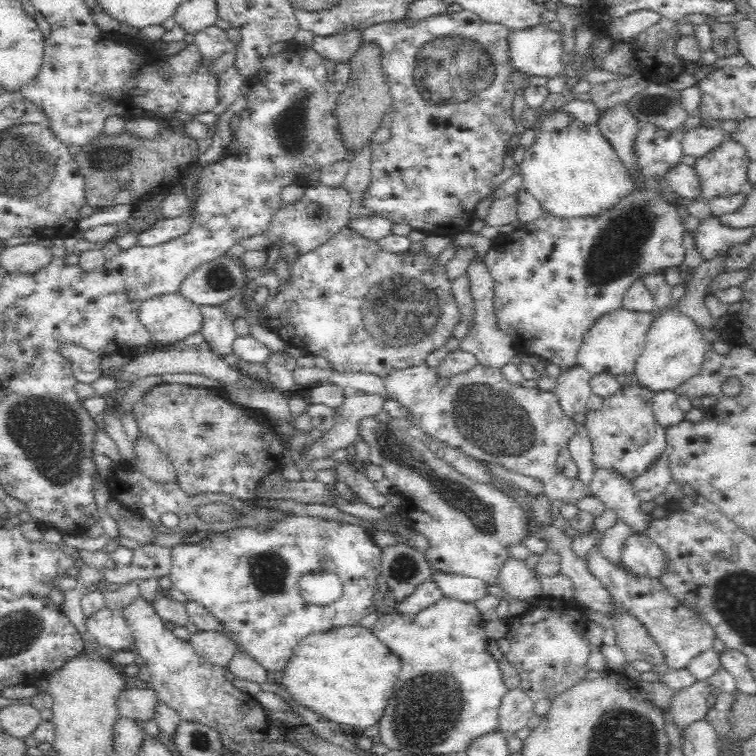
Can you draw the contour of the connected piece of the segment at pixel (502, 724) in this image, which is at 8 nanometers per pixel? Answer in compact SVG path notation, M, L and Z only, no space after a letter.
M520 687L510 689L502 698L499 708L498 731L516 732L526 728L534 715L534 701Z

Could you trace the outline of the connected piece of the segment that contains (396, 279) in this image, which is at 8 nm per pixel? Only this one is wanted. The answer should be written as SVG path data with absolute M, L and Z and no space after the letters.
M346 226L322 244L300 256L290 270L289 281L280 284L264 308L252 302L258 324L274 330L282 340L306 354L326 358L334 373L368 373L384 379L393 371L421 366L428 354L444 347L454 328L462 323L462 313L452 295L446 265L437 256L421 250L396 254L381 249L375 240L364 238Z

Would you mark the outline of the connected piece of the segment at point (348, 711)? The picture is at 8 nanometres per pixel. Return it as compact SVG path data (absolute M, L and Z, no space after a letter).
M361 625L341 626L333 628L328 632L314 633L303 638L294 648L294 653L284 670L276 677L278 681L284 686L288 694L295 699L295 701L314 712L320 714L325 720L332 720L337 724L344 727L348 732L352 732L353 735L360 734L362 730L376 724L380 720L380 717L384 714L386 706L390 697L393 695L394 686L398 682L398 676L402 670L402 659L398 654L395 654L388 645L384 644L384 641L380 641L380 637L374 635L374 631L371 628L365 628Z

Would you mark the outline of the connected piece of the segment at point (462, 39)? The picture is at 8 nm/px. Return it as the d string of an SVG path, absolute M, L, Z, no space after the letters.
M462 10L460 12L446 12L442 16L432 16L422 23L412 24L405 17L400 23L380 24L376 27L368 28L362 33L363 44L373 44L379 50L381 71L385 81L389 86L392 104L387 110L387 114L392 118L390 132L391 135L386 143L377 145L373 143L371 147L371 179L368 190L364 192L364 203L370 207L374 214L388 217L388 219L402 224L409 224L414 229L423 230L426 226L426 234L456 235L466 228L464 226L452 226L454 224L469 224L474 218L474 208L476 205L491 194L490 182L494 176L503 169L504 155L507 151L507 144L511 137L516 134L514 129L514 118L512 118L512 102L516 96L516 87L510 80L510 75L514 68L510 64L509 57L509 37L511 31L504 24L490 23L474 12Z

